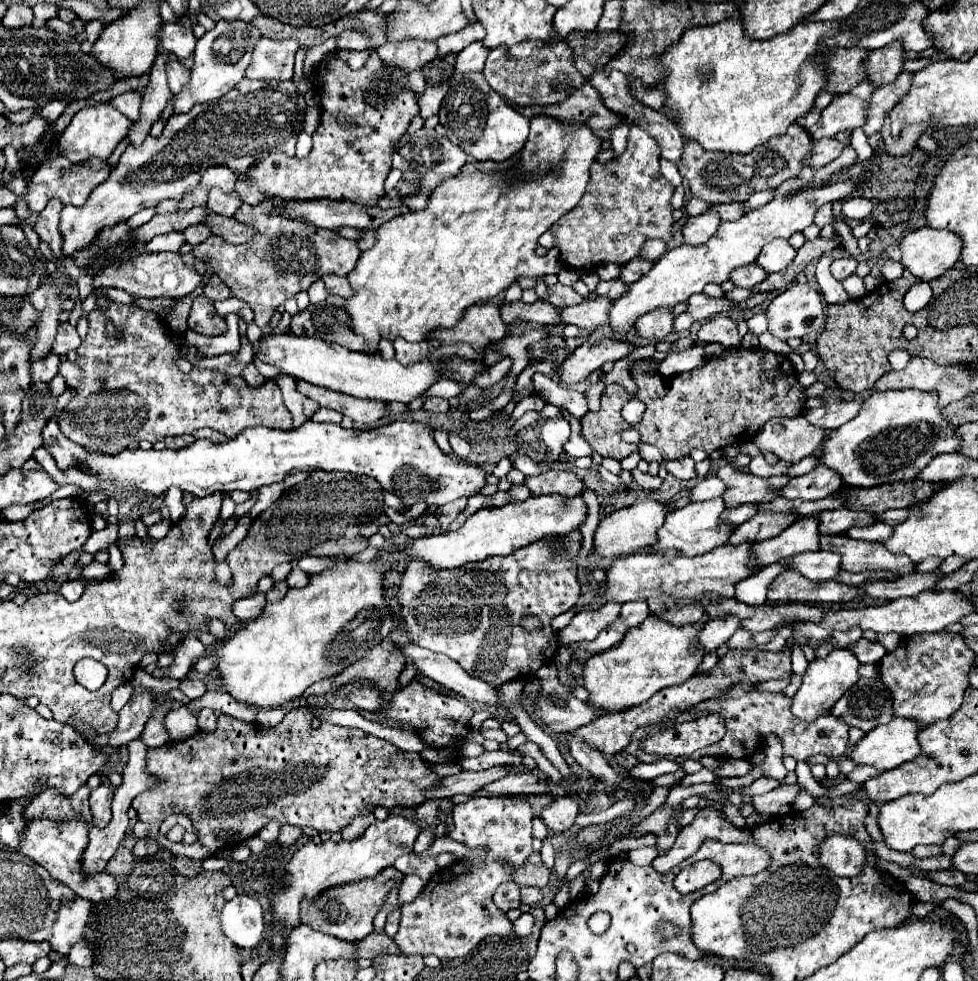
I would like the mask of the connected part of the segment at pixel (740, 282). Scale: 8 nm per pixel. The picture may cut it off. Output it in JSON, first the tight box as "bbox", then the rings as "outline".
{"bbox":[731,265,767,287],"outline":[[[745,265],[745,267],[735,269],[735,273],[731,273],[731,281],[737,287],[753,287],[753,285],[765,281],[765,277],[767,277],[767,273],[761,265]]]}

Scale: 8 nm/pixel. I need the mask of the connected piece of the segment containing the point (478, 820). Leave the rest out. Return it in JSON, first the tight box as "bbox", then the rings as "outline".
{"bbox":[397,795,533,959],"outline":[[[525,795],[519,797],[471,797],[463,805],[453,807],[455,829],[449,837],[471,849],[485,847],[485,857],[457,861],[437,871],[415,901],[401,905],[397,945],[405,955],[435,955],[439,959],[459,959],[471,951],[487,935],[513,935],[513,921],[507,919],[493,903],[493,893],[501,883],[513,881],[511,873],[525,865],[533,841],[533,813]]]}

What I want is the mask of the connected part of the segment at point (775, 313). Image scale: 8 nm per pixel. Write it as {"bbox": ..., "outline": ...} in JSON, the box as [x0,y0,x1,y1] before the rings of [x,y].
{"bbox":[769,283,825,339],"outline":[[[793,283],[779,293],[769,309],[769,331],[779,339],[807,337],[825,325],[823,295],[809,283]]]}

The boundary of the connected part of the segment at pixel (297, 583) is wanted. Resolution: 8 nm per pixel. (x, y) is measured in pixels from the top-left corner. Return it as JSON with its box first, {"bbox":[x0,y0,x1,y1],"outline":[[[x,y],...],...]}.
{"bbox":[285,567,309,587],"outline":[[[295,567],[295,571],[291,571],[285,581],[287,581],[289,587],[303,587],[309,581],[309,573],[305,573],[299,567]]]}

